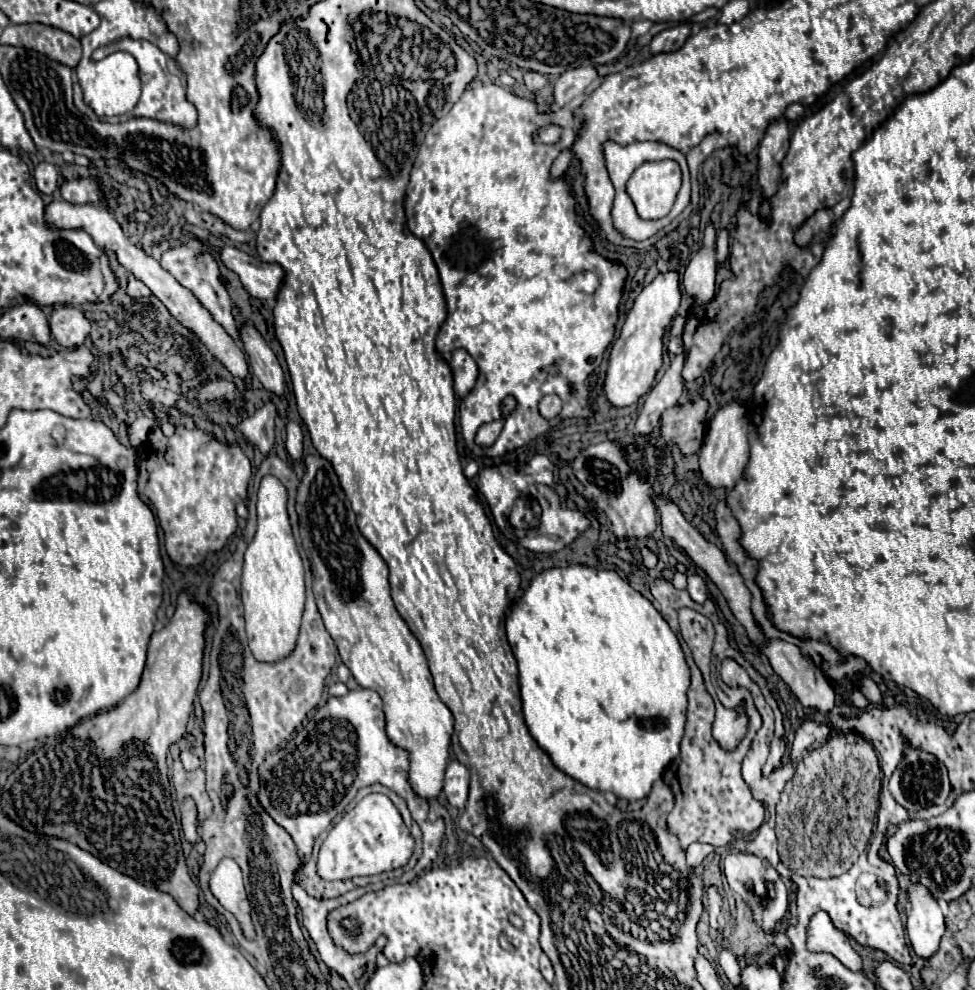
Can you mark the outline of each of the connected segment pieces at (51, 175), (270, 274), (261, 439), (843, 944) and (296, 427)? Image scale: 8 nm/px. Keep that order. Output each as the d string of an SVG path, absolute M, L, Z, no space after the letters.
M39 162L39 164L35 166L33 176L35 176L37 190L39 190L41 194L51 196L53 190L57 188L57 168L55 168L53 164L49 164L49 162Z
M225 246L221 250L221 262L239 274L245 290L261 300L277 298L277 292L283 284L283 268L279 264L259 262L253 256L245 254L235 246Z
M267 402L252 416L243 420L235 430L240 431L263 454L267 454L273 448L273 440L275 440L276 416L275 404Z
M817 912L811 918L807 946L815 952L831 952L845 968L849 968L853 972L859 972L863 968L861 956L851 946L851 940L831 924L831 920L825 912Z
M288 420L286 422L286 432L287 451L295 461L300 461L304 456L302 429L299 424Z

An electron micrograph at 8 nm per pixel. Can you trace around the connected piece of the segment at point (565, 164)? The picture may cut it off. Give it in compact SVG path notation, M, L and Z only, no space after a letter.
M567 148L567 150L563 150L559 156L557 156L557 160L555 160L555 164L553 164L553 176L561 176L561 174L565 174L565 170L573 164L573 152L571 152L571 148Z

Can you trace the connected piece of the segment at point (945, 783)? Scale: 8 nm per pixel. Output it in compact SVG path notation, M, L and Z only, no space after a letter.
M911 748L903 756L901 764L895 768L895 772L889 780L889 792L897 800L897 804L901 804L909 812L917 812L921 808L929 808L933 804L943 804L951 792L947 768L933 754L927 754L921 748Z

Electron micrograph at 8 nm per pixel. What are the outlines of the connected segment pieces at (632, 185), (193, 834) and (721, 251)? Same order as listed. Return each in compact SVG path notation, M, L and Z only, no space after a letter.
M673 160L645 162L627 182L637 214L645 220L657 220L669 214L679 192L679 164Z
M183 798L181 802L181 822L183 822L183 832L185 832L185 838L195 844L199 834L197 834L197 808L195 808L195 802L193 798Z
M727 229L717 232L716 238L716 260L718 266L723 266L729 257L730 234Z

